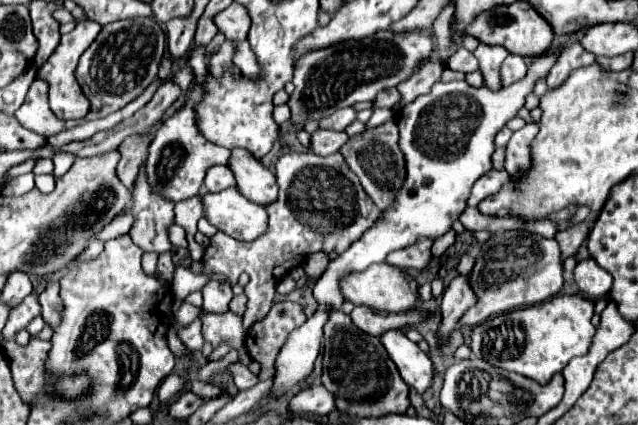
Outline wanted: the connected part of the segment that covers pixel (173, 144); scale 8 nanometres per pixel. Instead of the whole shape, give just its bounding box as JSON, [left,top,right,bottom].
[146,45,230,203]

